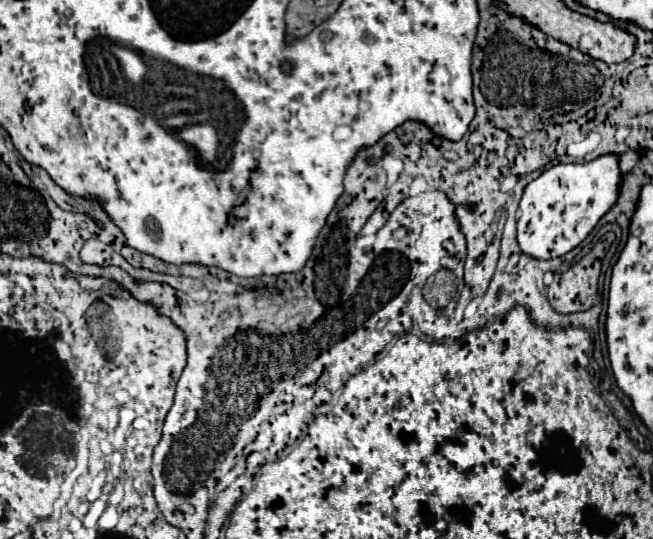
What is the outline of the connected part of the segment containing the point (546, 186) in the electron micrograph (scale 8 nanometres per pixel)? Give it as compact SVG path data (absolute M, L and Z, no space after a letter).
M605 153L589 163L555 165L533 179L519 203L519 245L537 259L553 259L569 253L585 237L585 223L597 223L619 199L623 171L617 153Z

